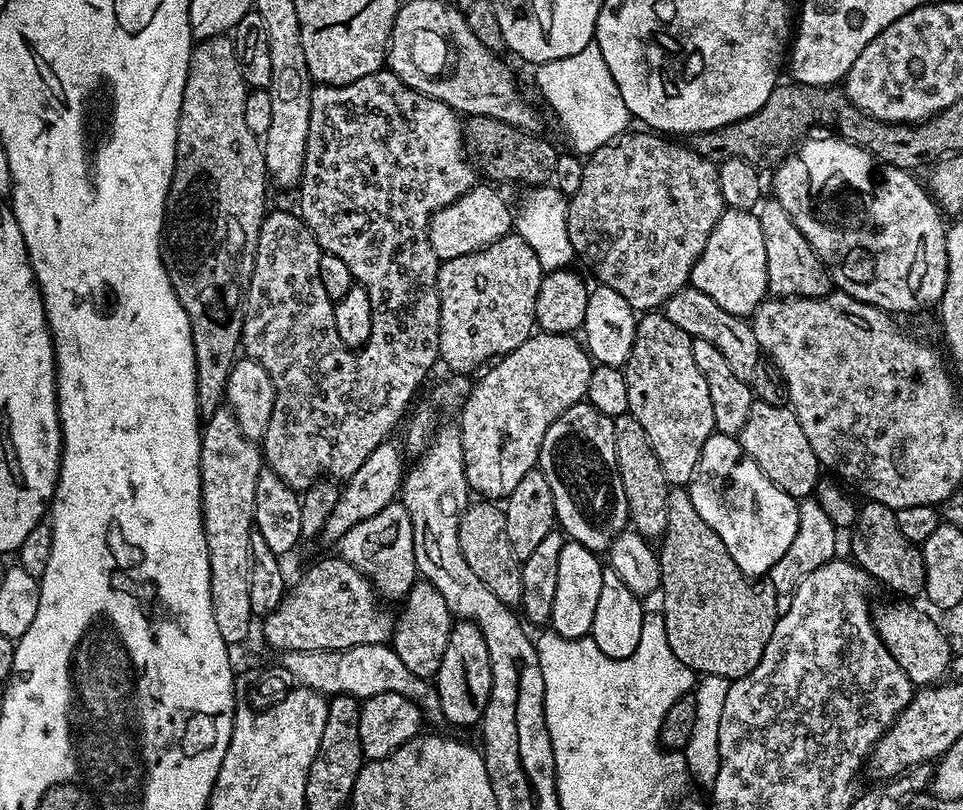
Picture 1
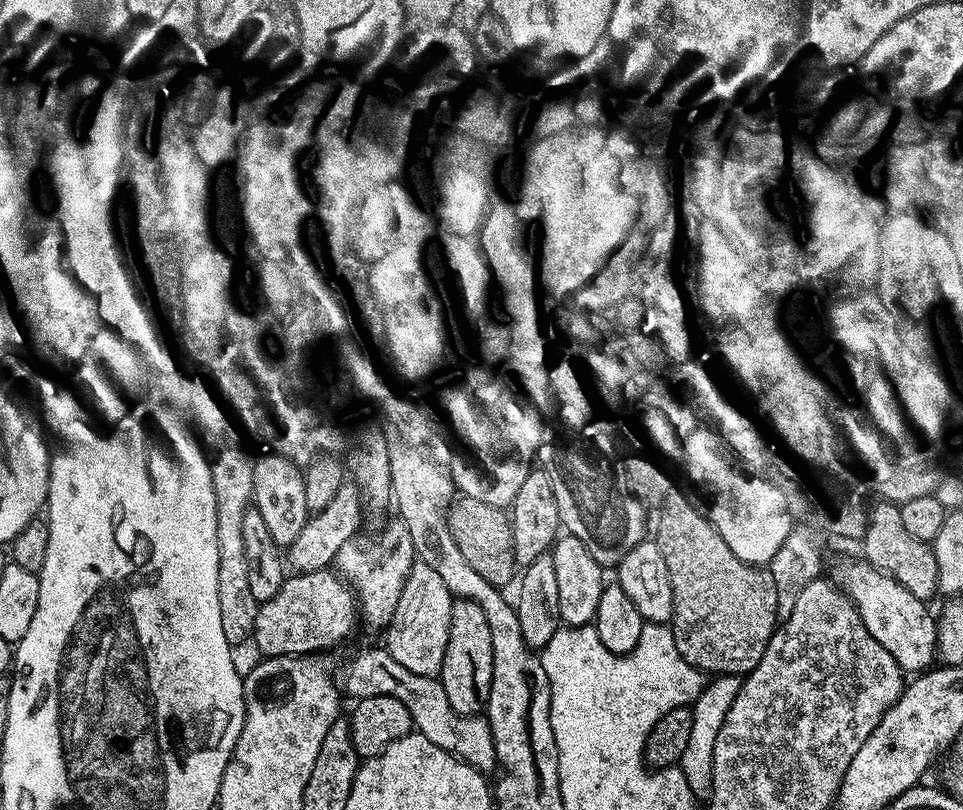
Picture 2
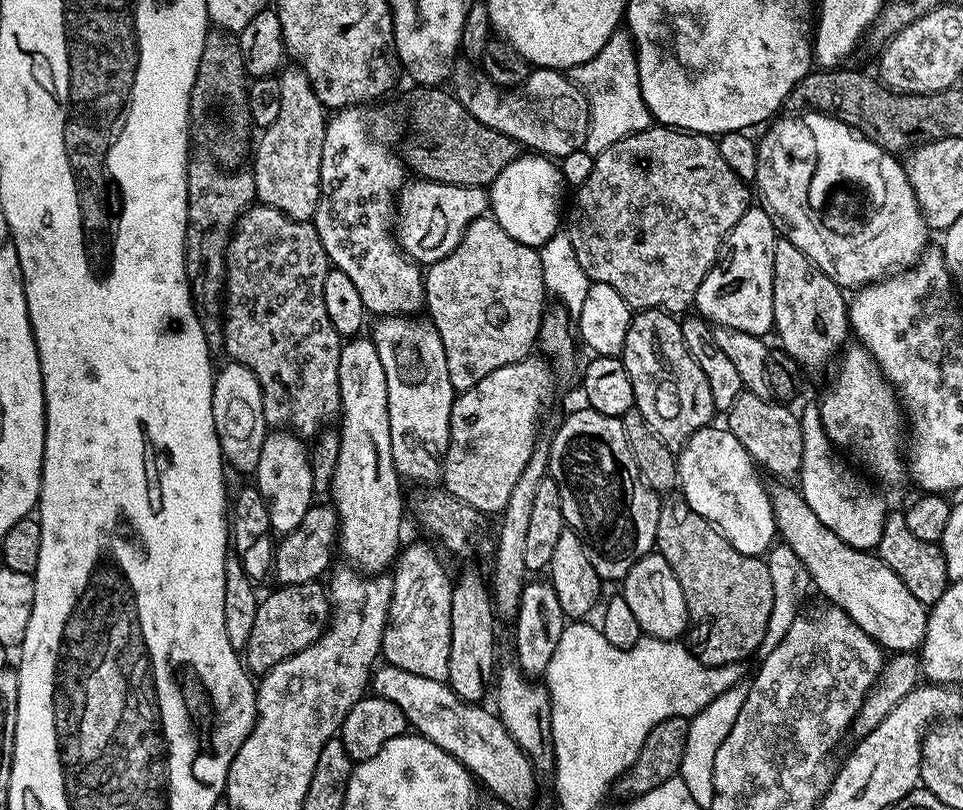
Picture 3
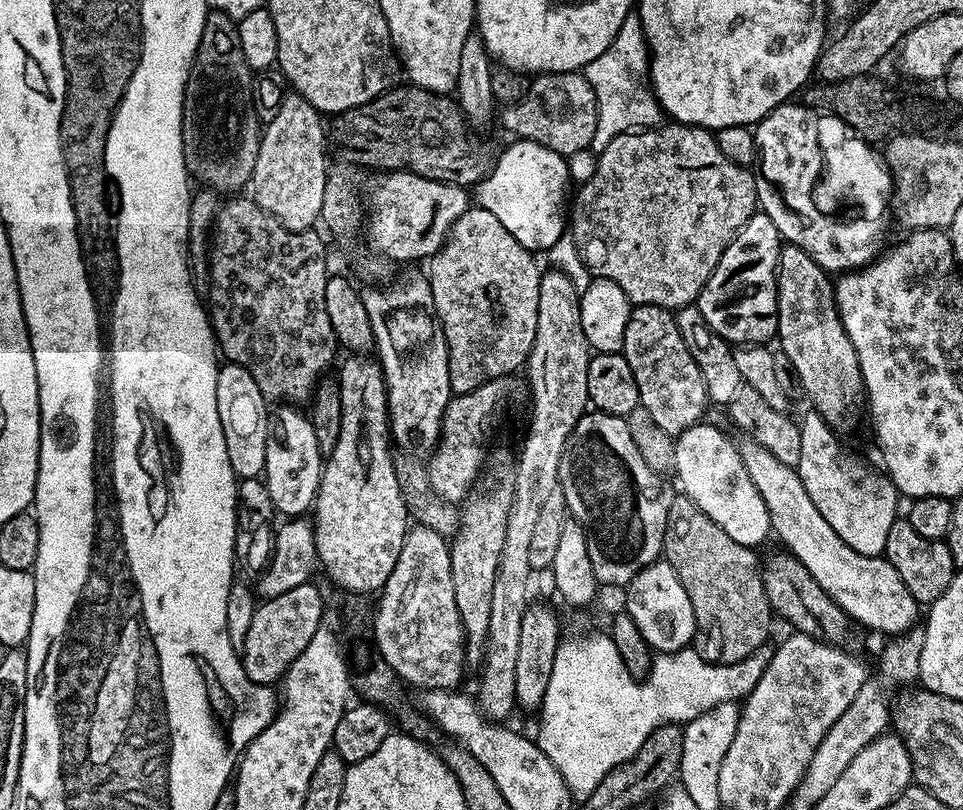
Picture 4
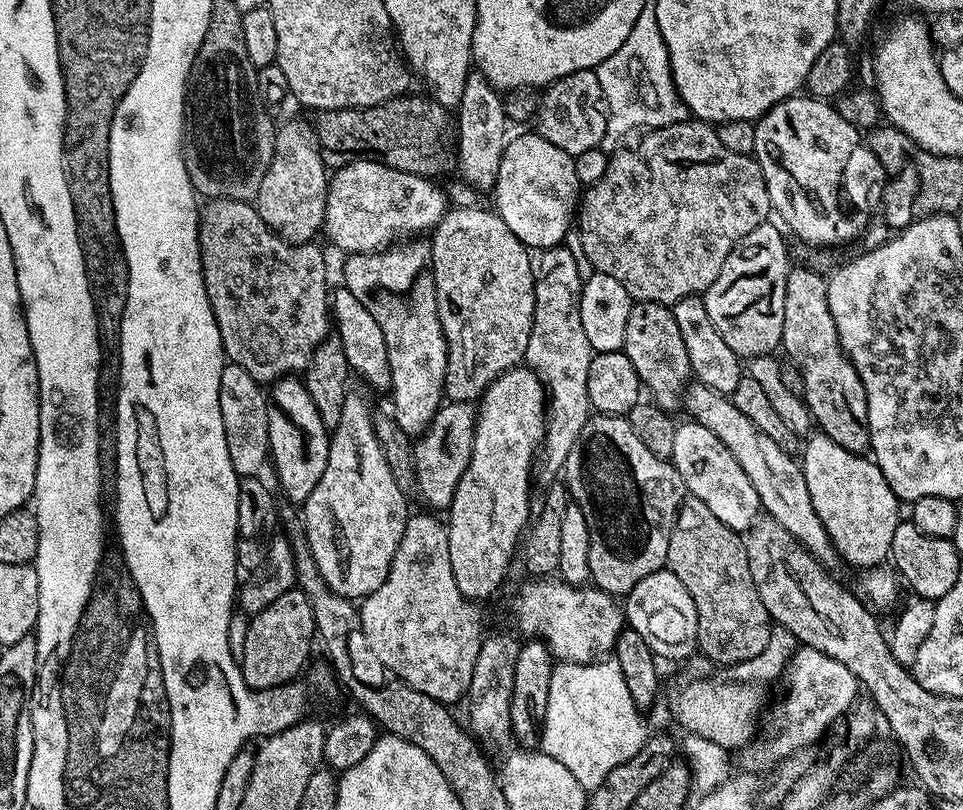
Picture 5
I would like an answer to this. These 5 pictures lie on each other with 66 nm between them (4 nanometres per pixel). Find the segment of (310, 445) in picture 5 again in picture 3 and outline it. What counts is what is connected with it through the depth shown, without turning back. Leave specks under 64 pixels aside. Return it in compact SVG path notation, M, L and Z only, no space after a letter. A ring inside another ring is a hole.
M272 430L265 435L262 455L258 458L254 473L254 486L266 502L273 533L283 534L294 530L294 526L306 518L306 510L313 506L314 482L310 474L309 451L309 445L294 432Z

